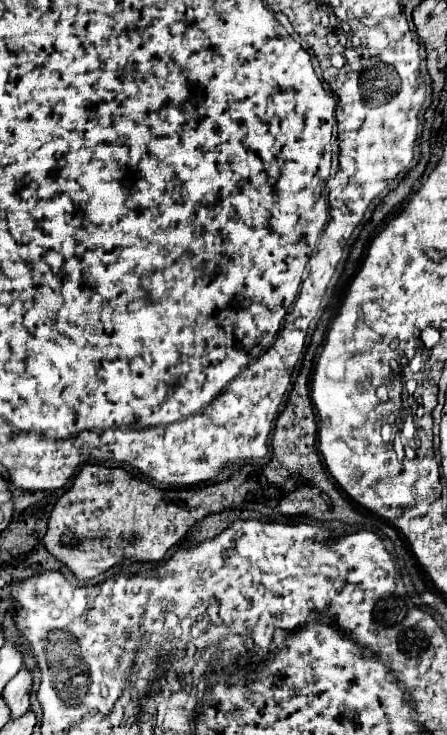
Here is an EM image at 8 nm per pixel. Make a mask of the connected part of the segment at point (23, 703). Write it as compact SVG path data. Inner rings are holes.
M22 666L20 672L6 684L2 698L6 700L8 708L12 710L12 718L20 718L30 708L30 692L32 692L32 670Z

